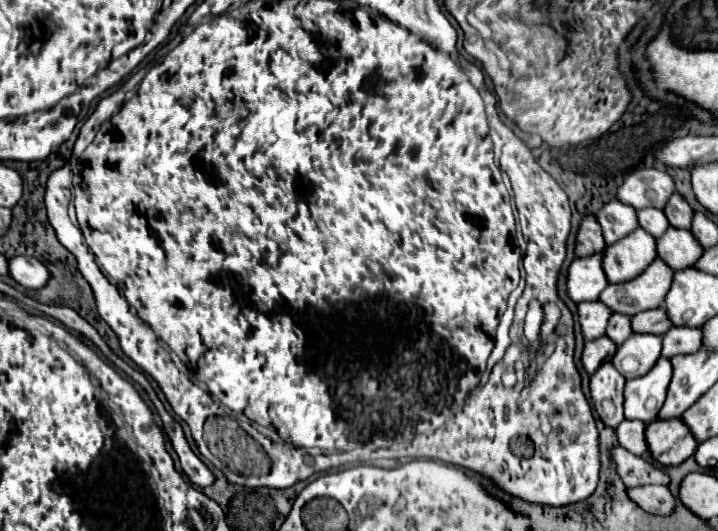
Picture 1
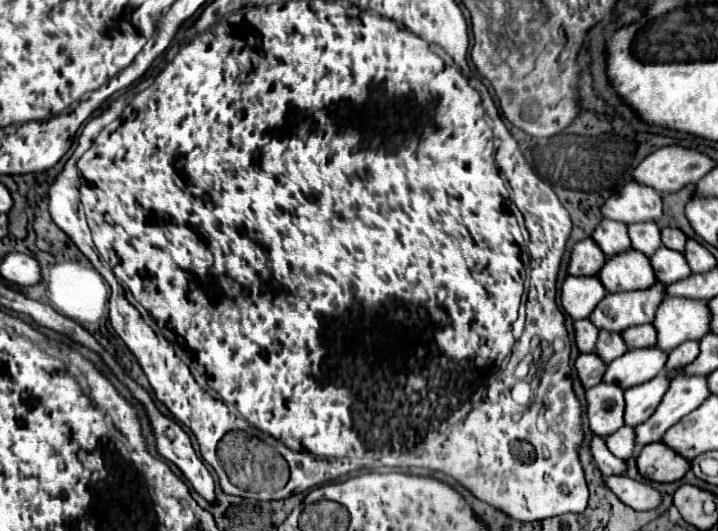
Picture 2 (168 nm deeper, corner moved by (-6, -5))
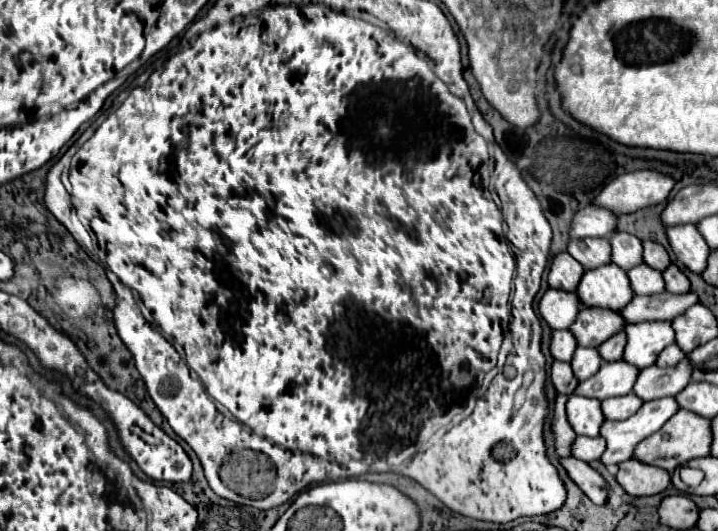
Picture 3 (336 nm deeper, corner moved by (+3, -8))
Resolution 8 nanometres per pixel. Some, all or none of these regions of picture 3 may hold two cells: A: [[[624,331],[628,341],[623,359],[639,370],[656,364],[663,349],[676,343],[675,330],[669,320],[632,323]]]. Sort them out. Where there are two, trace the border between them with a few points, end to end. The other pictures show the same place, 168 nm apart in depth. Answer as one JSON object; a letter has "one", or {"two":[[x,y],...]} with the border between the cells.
{"A":"one"}

